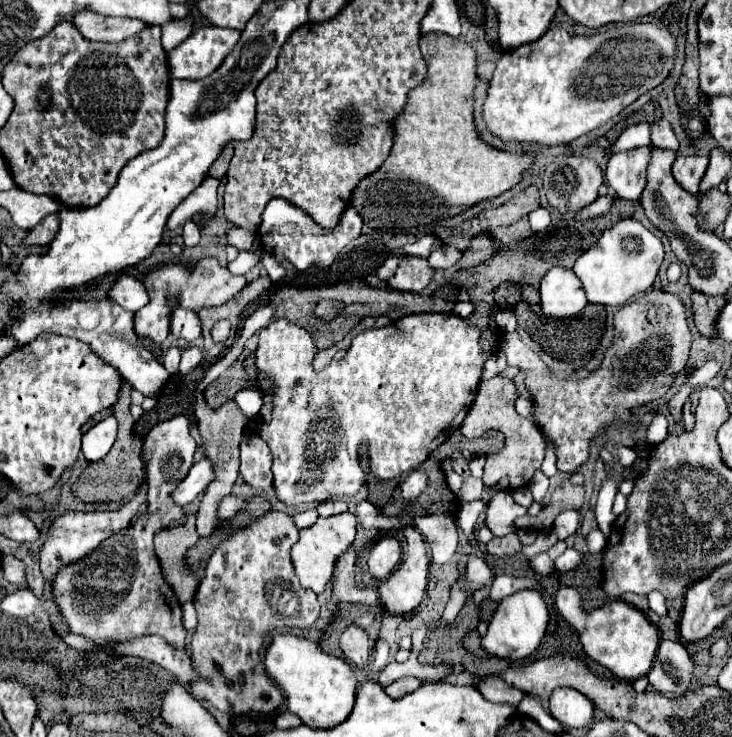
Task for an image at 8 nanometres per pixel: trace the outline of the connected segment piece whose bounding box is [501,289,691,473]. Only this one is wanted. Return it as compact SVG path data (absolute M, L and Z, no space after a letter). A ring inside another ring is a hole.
M647 291L643 293L637 301L625 305L617 315L615 315L615 335L619 339L613 339L603 367L593 373L591 377L583 381L557 381L547 375L547 365L535 355L531 347L527 347L517 333L507 333L501 351L507 355L507 363L525 369L527 377L527 389L533 395L533 403L537 409L537 421L543 425L545 433L553 439L555 443L555 453L557 453L557 469L561 471L575 471L579 465L583 465L589 457L589 441L593 435L597 435L605 425L609 425L615 415L627 417L627 409L643 403L651 403L659 397L663 397L673 381L673 375L679 373L687 365L687 355L691 349L691 333L685 323L685 307L677 295L665 293L665 291Z

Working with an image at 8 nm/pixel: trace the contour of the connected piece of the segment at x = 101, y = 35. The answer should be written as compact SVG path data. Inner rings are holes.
M83 11L73 19L75 27L87 37L89 41L105 41L105 43L119 43L129 37L139 35L147 25L139 19L127 17L103 17L95 11Z

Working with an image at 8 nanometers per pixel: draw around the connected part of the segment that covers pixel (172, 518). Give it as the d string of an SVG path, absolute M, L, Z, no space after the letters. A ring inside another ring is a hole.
M185 415L163 421L149 431L141 449L149 483L147 513L143 513L131 529L123 529L123 533L103 541L101 549L95 549L87 561L79 561L79 565L63 569L65 573L59 575L59 581L53 581L57 605L73 633L95 643L103 643L107 639L131 641L135 637L155 633L175 649L185 647L187 631L183 627L183 611L169 583L163 579L153 551L153 537L157 531L183 517L183 509L171 499L171 491L179 479L187 475L193 463L193 453L195 441L189 435L189 419Z

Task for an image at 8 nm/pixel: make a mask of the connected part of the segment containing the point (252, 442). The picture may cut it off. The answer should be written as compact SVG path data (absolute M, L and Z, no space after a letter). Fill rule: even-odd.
M243 435L241 445L241 467L239 473L253 489L267 491L273 489L271 473L271 453L267 443L257 435Z

